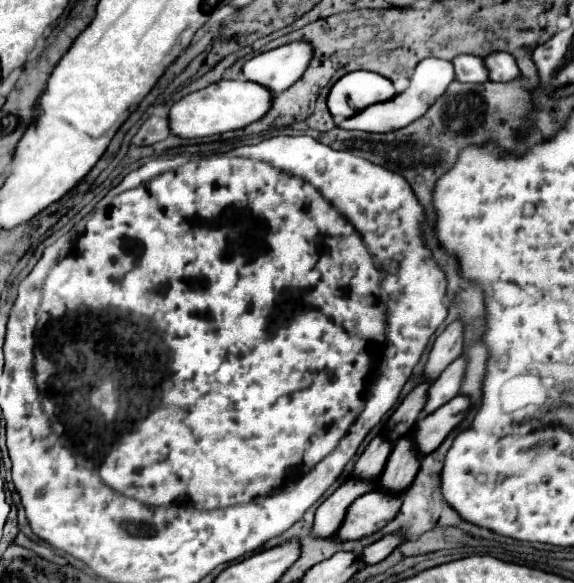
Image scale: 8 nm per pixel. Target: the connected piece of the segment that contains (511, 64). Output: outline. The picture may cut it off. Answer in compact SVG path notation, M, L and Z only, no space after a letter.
M490 52L484 56L484 66L488 68L488 78L492 82L506 82L520 76L516 60L514 56L508 56L508 52Z

